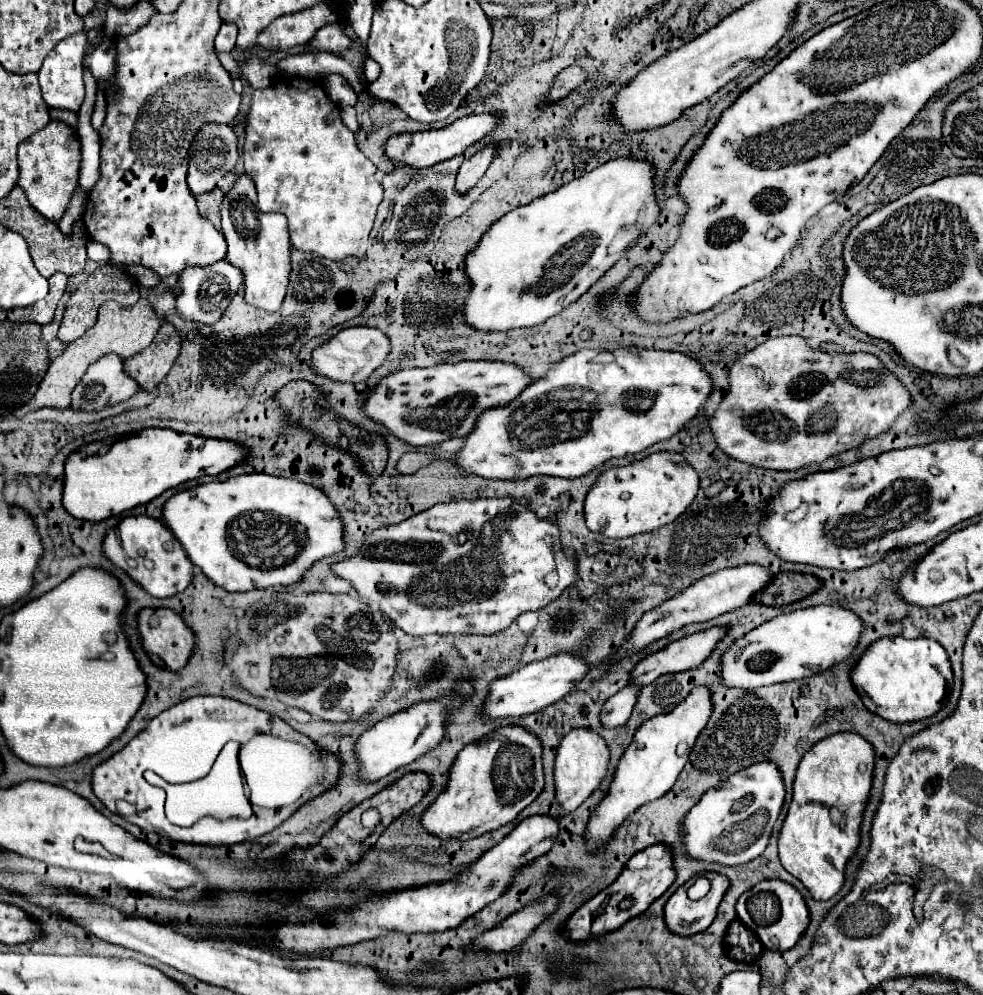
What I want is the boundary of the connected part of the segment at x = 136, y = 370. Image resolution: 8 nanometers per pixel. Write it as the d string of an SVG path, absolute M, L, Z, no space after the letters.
M163 324L155 334L155 340L131 360L123 362L123 370L145 390L153 392L157 384L169 374L177 354L181 340L171 324Z

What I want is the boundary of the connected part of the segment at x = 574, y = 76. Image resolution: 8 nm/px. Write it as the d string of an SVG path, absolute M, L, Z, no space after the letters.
M569 66L565 68L557 80L555 80L555 86L551 88L549 92L549 98L553 102L557 100L563 100L567 94L571 94L575 88L579 88L583 82L587 82L587 72L581 70L581 66Z

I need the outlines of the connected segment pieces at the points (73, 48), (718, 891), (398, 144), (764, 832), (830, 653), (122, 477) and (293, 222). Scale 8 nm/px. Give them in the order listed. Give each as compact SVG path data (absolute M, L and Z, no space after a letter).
M83 30L62 40L47 54L43 68L39 70L39 84L43 90L43 98L51 108L65 108L65 110L79 110L85 98L82 60L87 46L86 31Z
M705 872L703 876L707 876L711 880L711 890L705 898L691 900L687 896L687 890L693 882L687 882L669 898L669 902L665 906L665 920L667 920L667 928L671 928L671 932L695 934L695 932L707 930L711 926L711 922L715 920L717 908L731 886L731 880L719 872Z
M483 112L483 114L471 114L465 118L455 120L453 124L439 128L439 130L429 130L429 132L415 132L415 134L399 134L393 136L387 142L387 156L391 156L395 162L399 164L407 164L413 168L425 168L443 160L449 160L461 152L465 152L465 148L473 146L475 142L483 140L487 134L491 134L497 126L501 116L497 116L497 112Z
M773 760L755 762L745 770L735 772L725 782L713 786L691 808L683 820L687 852L693 858L721 862L729 866L745 864L763 854L773 826L785 802L785 782L779 766Z
M831 604L779 614L777 618L751 630L747 636L735 640L731 650L723 654L723 680L727 686L751 690L777 682L809 678L817 672L833 668L839 662L845 662L857 648L863 630L865 624L853 610Z
M147 428L131 438L115 442L105 454L99 452L99 444L85 446L71 454L65 464L63 506L75 518L101 522L111 518L111 514L117 516L139 504L147 504L181 482L223 474L235 464L247 462L247 458L249 448L239 442Z
M277 78L273 86L269 86L265 90L255 90L251 112L249 112L249 120L247 120L247 134L245 134L245 144L243 144L243 158L245 158L245 172L253 180L255 190L257 190L257 196L259 196L259 210L261 212L279 212L279 214L285 214L287 216L289 232L291 232L291 244L297 250L313 252L313 254L319 254L319 256L329 258L329 260L345 260L349 256L361 258L365 254L369 232L373 228L373 220L375 220L375 214L377 214L377 206L379 206L379 202L383 198L383 186L375 178L375 174L377 174L375 164L371 164L371 160L357 148L357 142L355 142L353 132L339 118L339 106L333 104L327 98L327 94L323 92L323 88L321 88L319 82L305 80L305 78Z

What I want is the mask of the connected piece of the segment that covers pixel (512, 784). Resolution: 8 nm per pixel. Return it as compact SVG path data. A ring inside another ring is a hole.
M503 726L487 734L483 740L469 744L459 752L453 768L451 768L451 782L447 784L447 790L425 810L423 814L423 826L439 836L439 838L457 838L457 840L469 840L477 838L485 832L497 830L509 822L513 822L523 808L527 808L543 790L543 746L541 740L529 732L523 726ZM527 750L533 756L533 768L527 768Z

